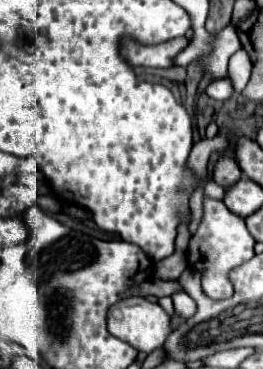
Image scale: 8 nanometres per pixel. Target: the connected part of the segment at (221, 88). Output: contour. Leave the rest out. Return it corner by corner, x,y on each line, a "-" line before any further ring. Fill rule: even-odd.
215,81
205,89
205,93
215,101
227,101
233,95
233,85
229,81

